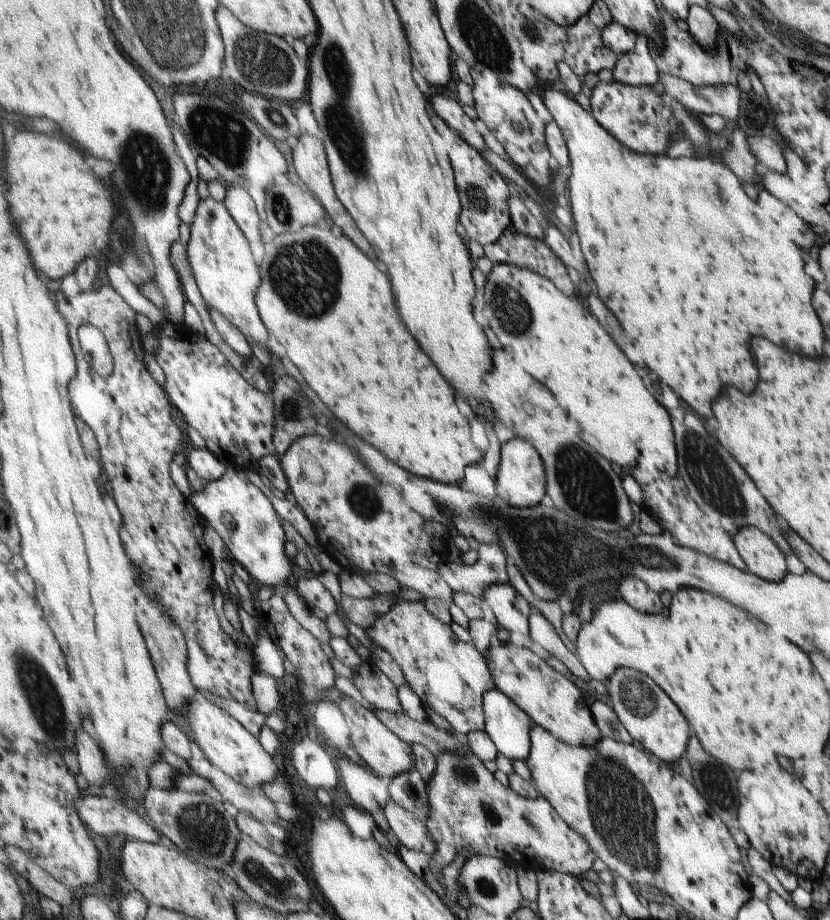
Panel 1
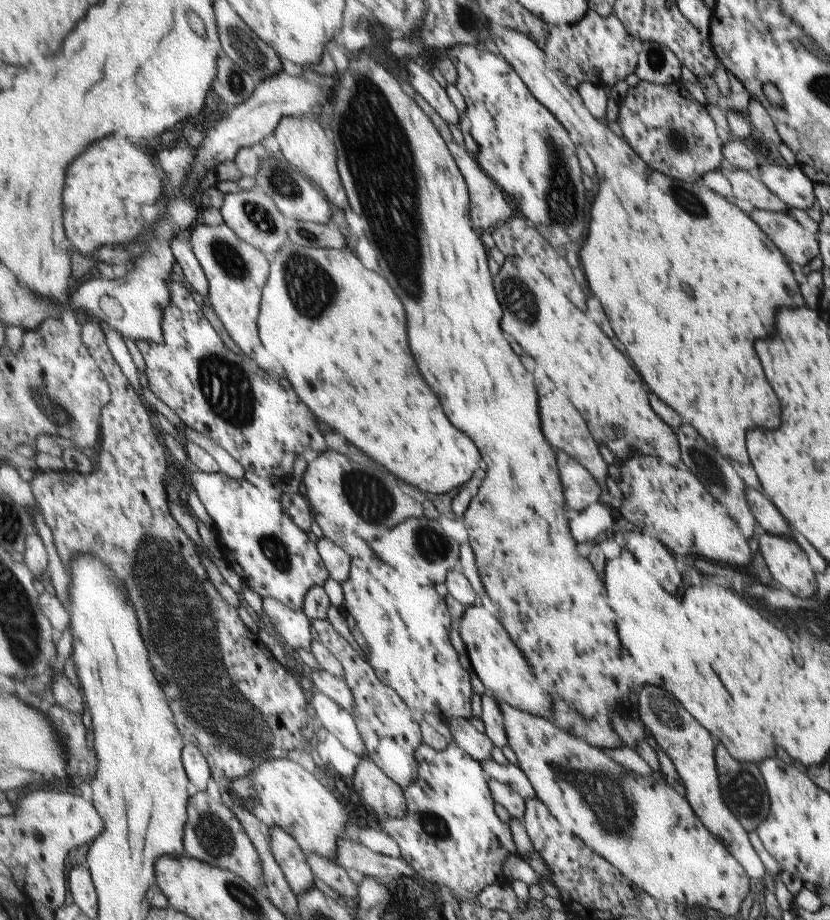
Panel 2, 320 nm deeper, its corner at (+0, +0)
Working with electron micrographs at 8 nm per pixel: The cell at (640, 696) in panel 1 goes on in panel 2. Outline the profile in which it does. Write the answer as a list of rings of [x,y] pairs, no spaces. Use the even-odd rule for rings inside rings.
[[[643,686],[643,690],[637,694],[637,708],[639,708],[639,718],[645,724],[644,727],[651,731],[657,745],[671,760],[680,776],[685,789],[685,798],[695,816],[737,858],[737,862],[744,867],[749,878],[753,880],[761,878],[765,874],[763,864],[759,856],[753,852],[745,829],[721,798],[718,776],[715,772],[715,760],[713,760],[713,742],[711,742],[709,732],[705,730],[705,727],[697,724],[689,716],[689,712],[663,688]]]

